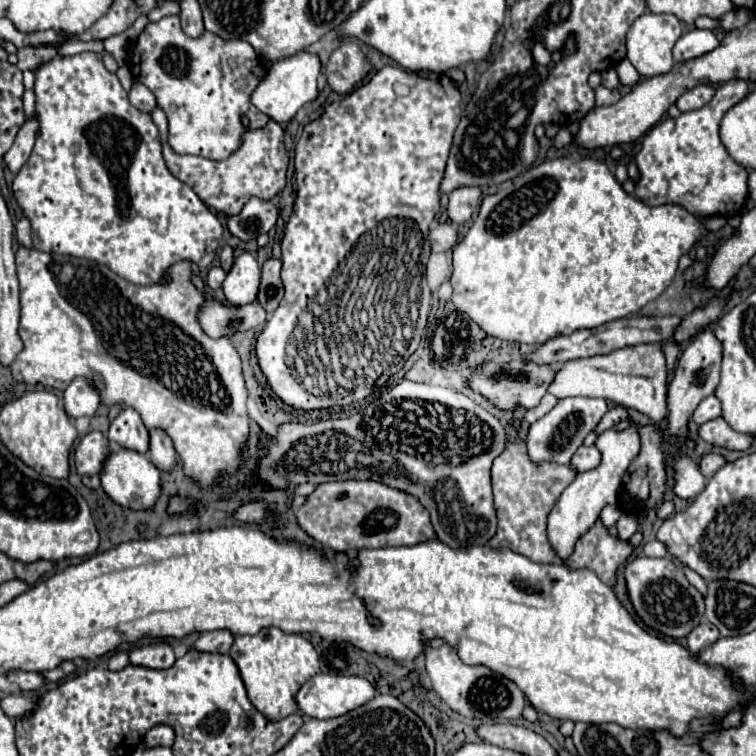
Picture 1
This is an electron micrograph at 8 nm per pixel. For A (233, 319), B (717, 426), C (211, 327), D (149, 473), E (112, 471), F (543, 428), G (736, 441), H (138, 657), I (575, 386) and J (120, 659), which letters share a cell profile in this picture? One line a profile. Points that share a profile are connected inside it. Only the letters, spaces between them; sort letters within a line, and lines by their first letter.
A C
B G
D E
F
H
I
J

